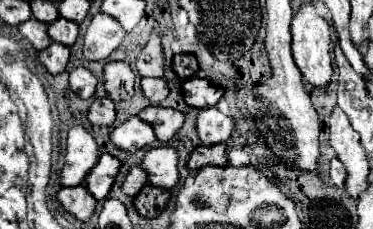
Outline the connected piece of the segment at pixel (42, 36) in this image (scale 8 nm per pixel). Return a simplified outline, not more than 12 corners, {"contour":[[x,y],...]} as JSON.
{"contour":[[35,18],[21,22],[19,32],[37,48],[51,44],[47,24]]}

